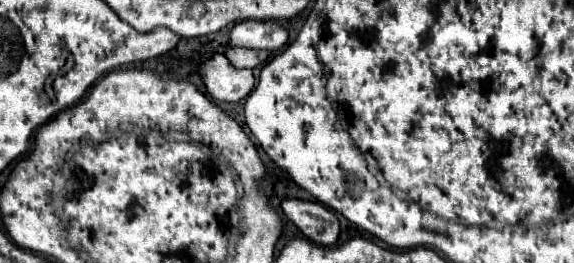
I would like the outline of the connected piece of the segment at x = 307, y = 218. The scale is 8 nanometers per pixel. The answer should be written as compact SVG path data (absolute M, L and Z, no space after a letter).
M285 199L281 203L281 209L313 243L323 247L331 247L337 243L339 219L327 207L301 199Z

